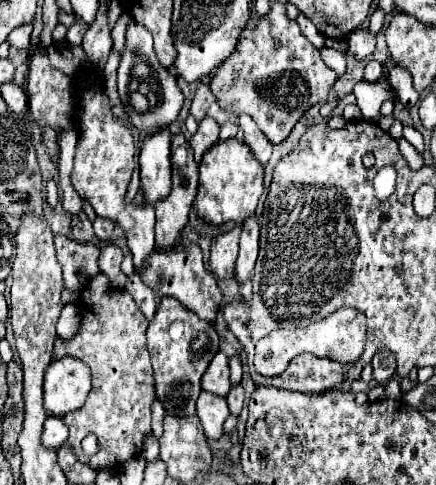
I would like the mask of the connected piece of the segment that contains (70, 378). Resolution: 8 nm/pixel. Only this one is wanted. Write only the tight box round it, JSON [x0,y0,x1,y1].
[43,356,91,416]

